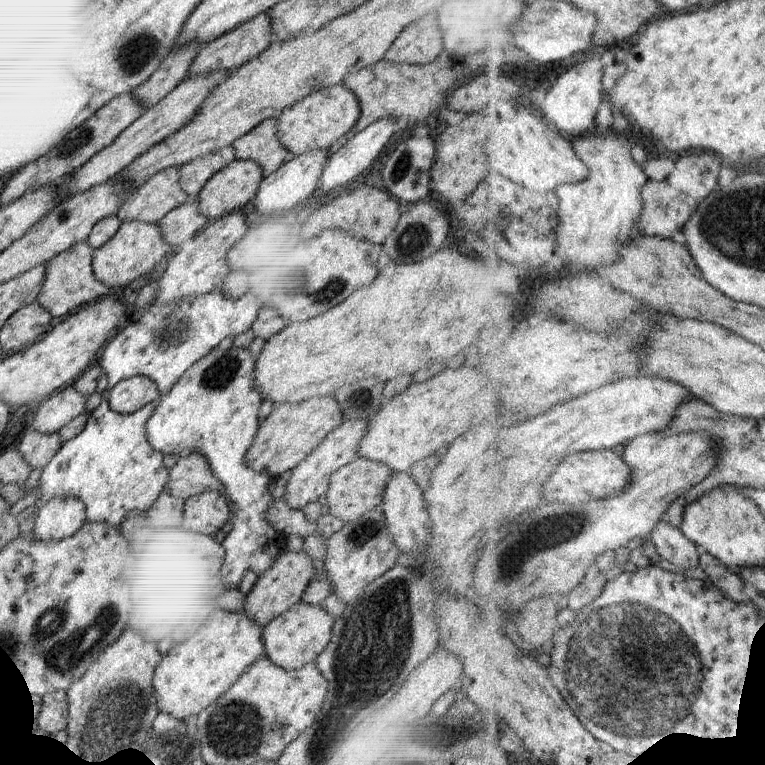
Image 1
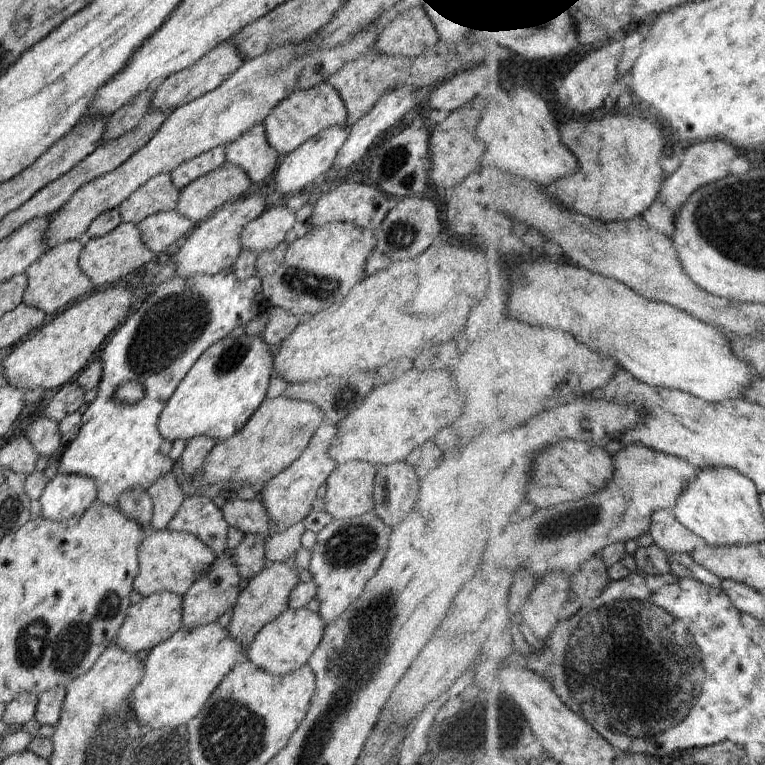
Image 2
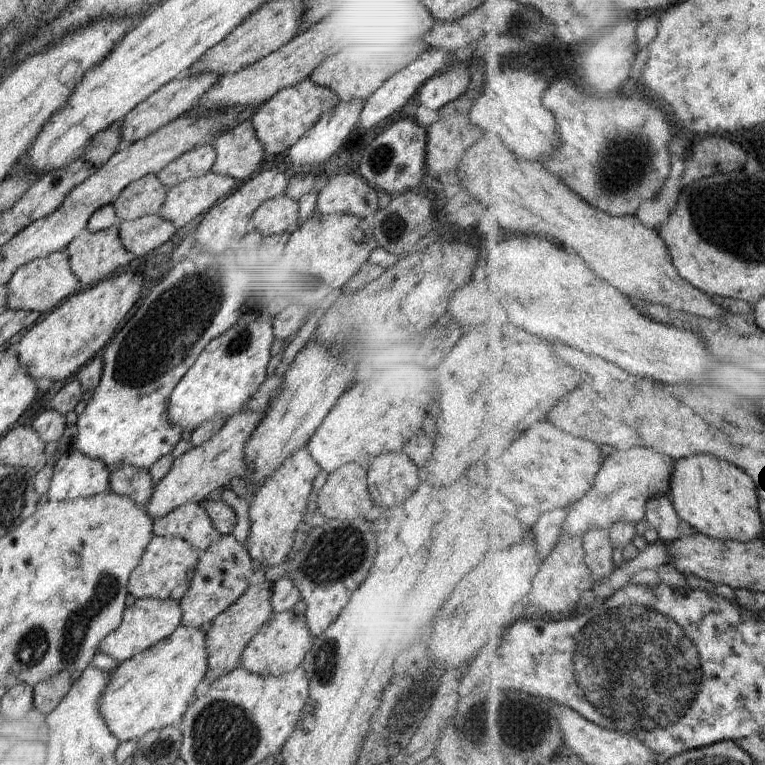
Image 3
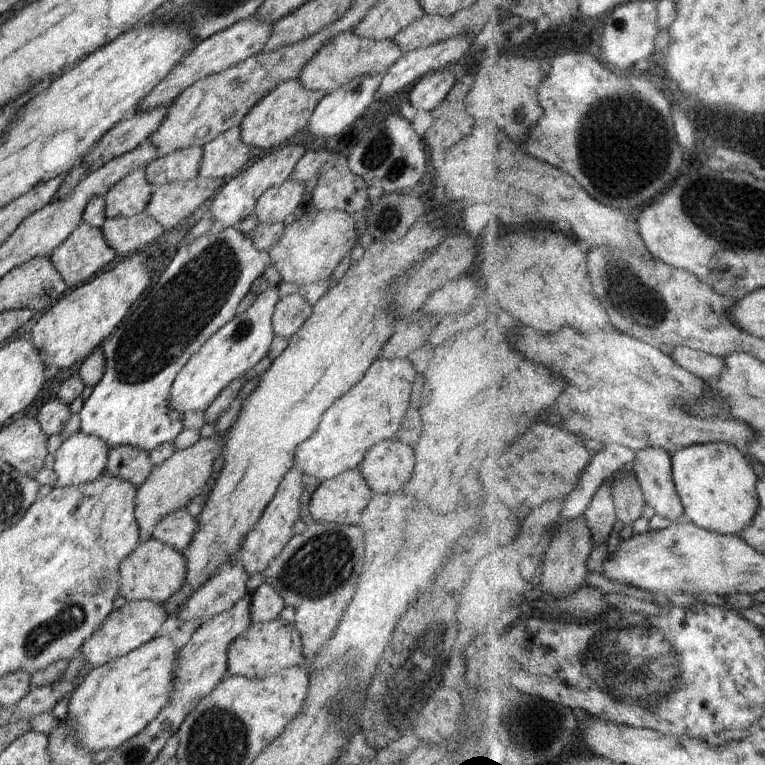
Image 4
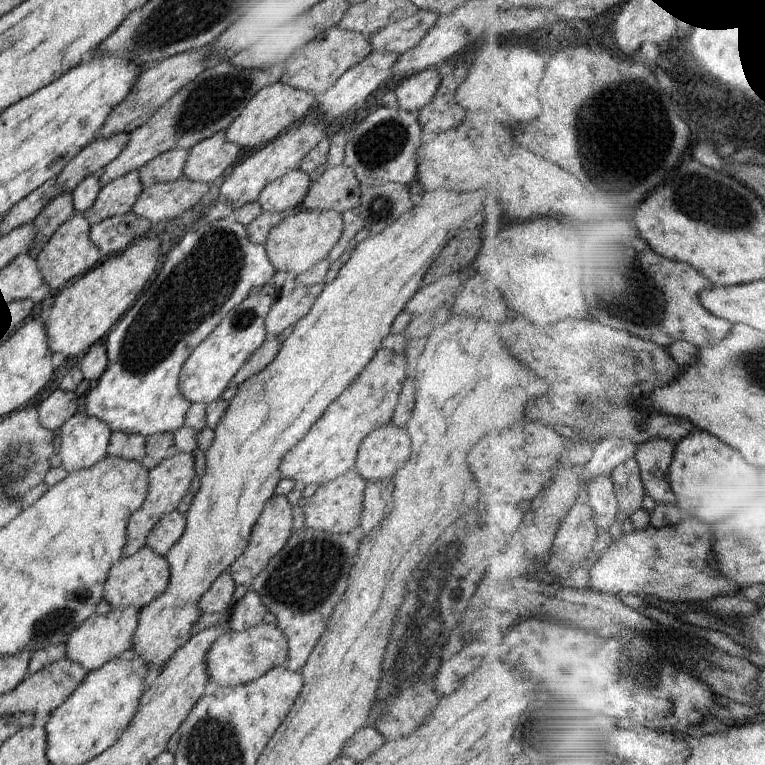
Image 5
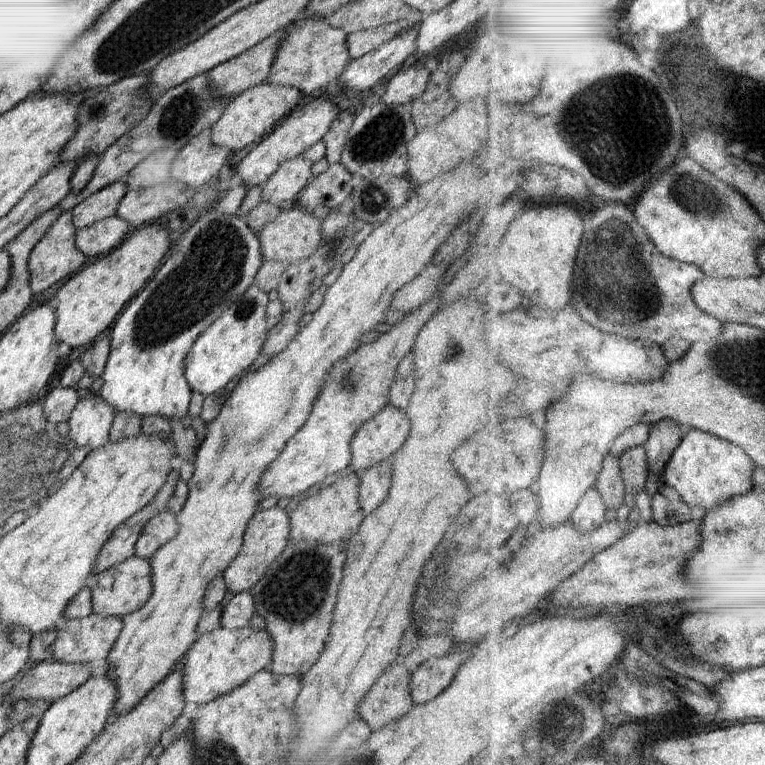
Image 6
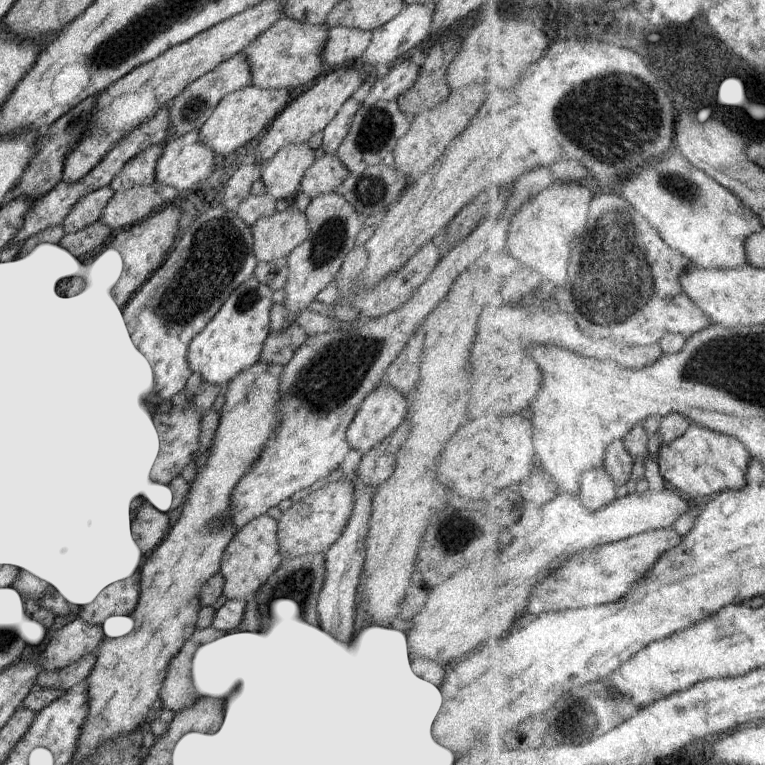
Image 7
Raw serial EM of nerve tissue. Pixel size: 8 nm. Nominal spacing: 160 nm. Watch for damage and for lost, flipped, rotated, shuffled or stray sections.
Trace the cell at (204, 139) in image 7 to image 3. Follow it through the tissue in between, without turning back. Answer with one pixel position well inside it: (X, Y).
(280, 123)

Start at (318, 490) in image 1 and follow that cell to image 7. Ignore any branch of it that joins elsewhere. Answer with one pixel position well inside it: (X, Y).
(254, 555)

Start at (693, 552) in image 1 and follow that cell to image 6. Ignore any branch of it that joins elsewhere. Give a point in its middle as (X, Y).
(666, 438)

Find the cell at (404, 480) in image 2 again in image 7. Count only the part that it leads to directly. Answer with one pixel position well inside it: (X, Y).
(384, 411)

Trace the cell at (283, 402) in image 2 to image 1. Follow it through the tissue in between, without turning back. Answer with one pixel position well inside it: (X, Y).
(291, 432)

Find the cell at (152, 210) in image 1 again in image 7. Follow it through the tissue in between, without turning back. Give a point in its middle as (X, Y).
(87, 212)

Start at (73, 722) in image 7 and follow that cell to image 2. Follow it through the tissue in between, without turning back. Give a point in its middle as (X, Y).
(180, 676)

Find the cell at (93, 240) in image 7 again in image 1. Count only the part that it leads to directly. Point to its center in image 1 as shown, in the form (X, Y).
(181, 224)

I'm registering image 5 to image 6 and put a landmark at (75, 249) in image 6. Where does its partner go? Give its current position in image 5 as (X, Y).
(75, 249)

